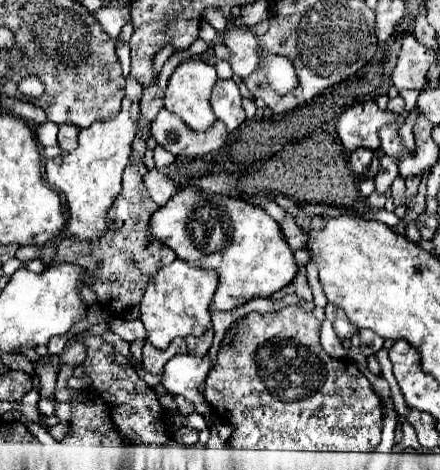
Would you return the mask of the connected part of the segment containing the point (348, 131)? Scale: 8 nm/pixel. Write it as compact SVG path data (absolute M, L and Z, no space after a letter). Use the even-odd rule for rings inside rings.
M366 100L346 108L338 116L336 132L346 152L354 152L356 148L378 150L380 148L378 130L384 124L390 124L392 120L396 120L394 112L380 110L374 100Z

